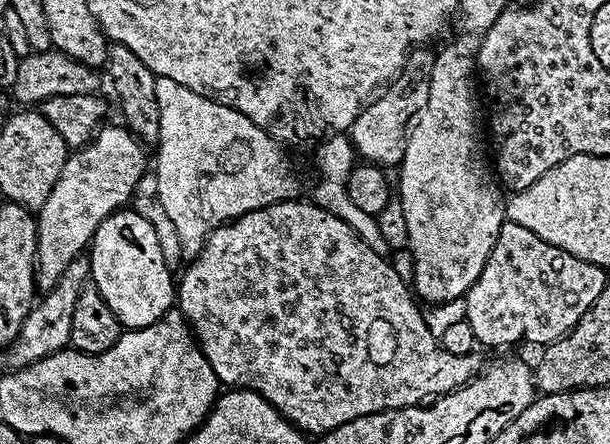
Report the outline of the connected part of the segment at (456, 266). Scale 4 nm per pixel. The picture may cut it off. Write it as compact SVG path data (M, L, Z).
M468 32L460 33L459 36L451 39L441 51L438 49L433 55L431 93L427 95L427 108L423 108L417 115L405 139L405 155L399 167L399 201L409 237L407 249L413 255L411 289L425 304L464 298L471 284L479 280L479 272L483 272L483 264L487 264L487 256L491 256L491 248L495 248L499 228L503 228L507 221L507 198L487 153L482 111L481 114L477 111L479 90L475 85L475 67L479 38Z

